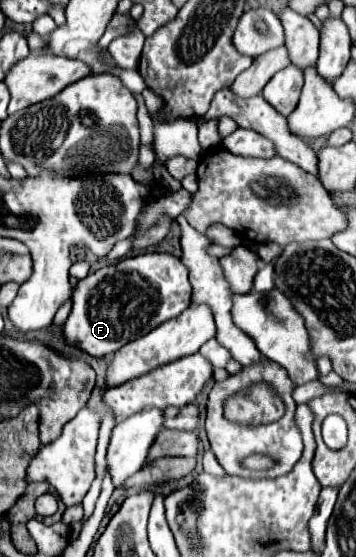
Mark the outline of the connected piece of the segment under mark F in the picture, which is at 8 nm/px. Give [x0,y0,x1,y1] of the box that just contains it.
[64,253,190,357]

